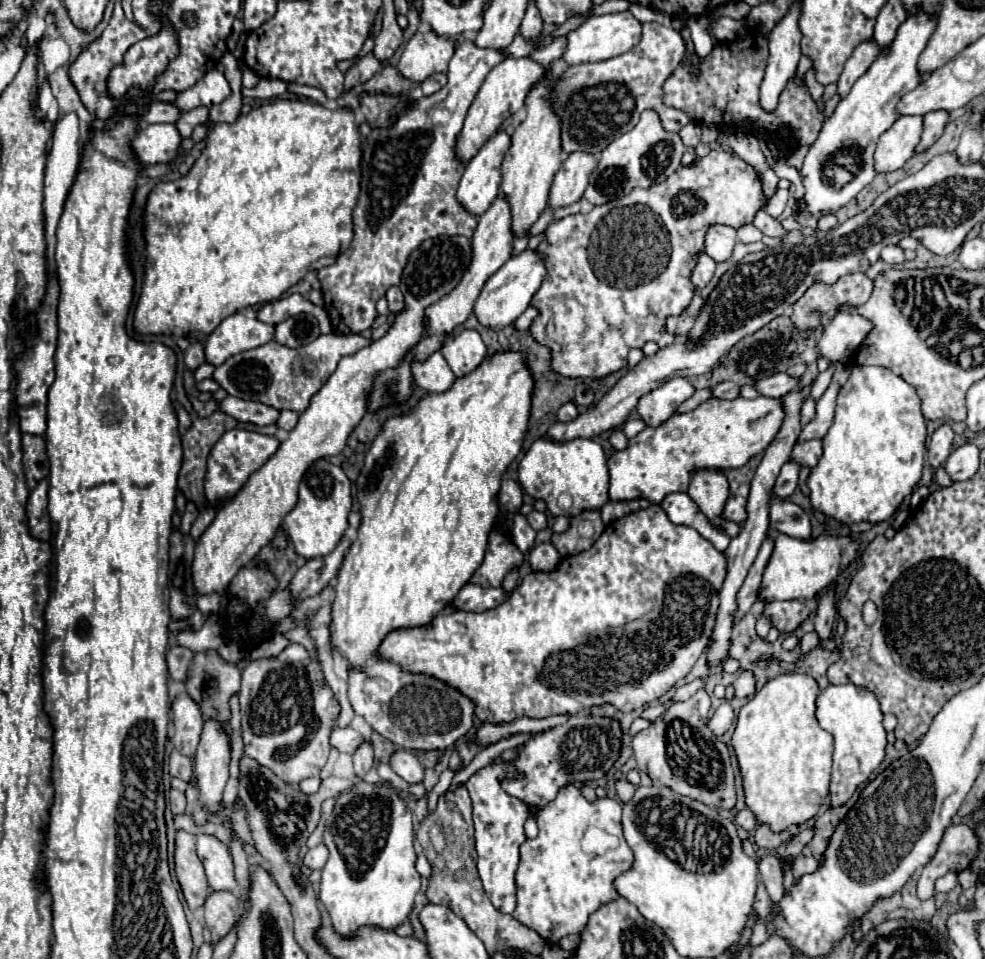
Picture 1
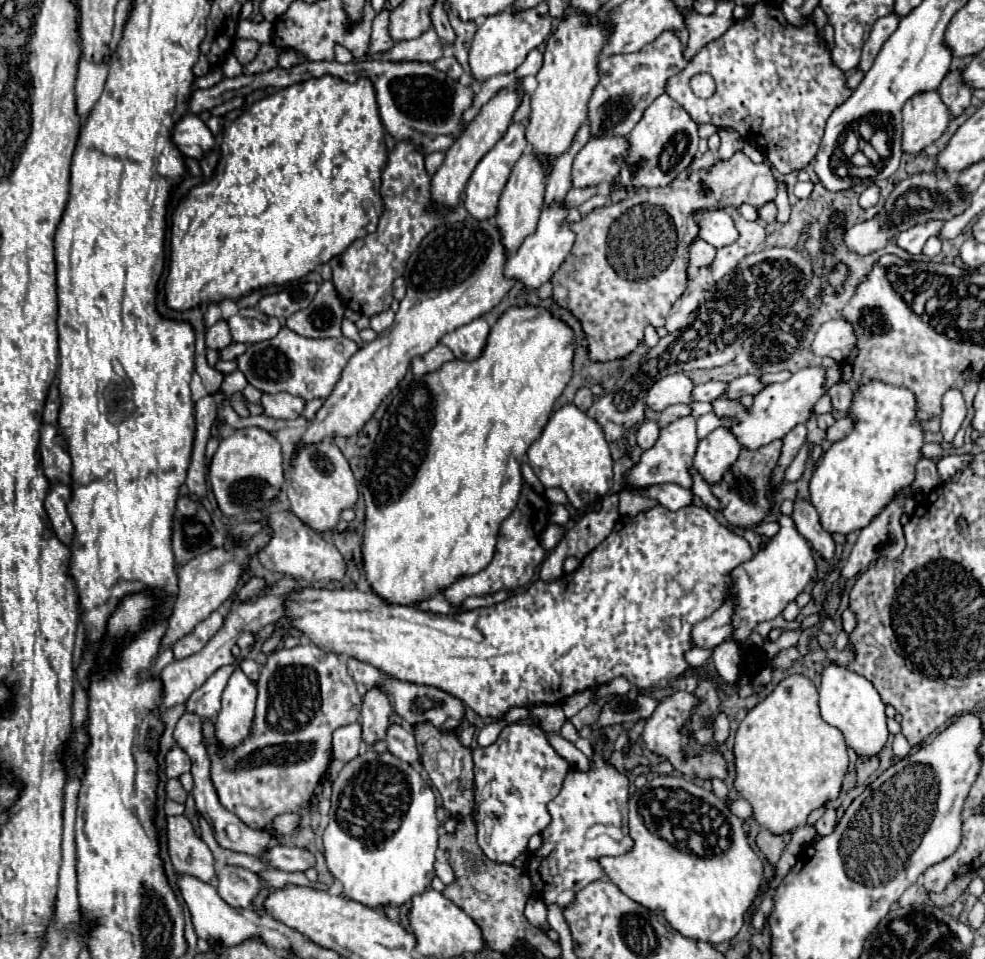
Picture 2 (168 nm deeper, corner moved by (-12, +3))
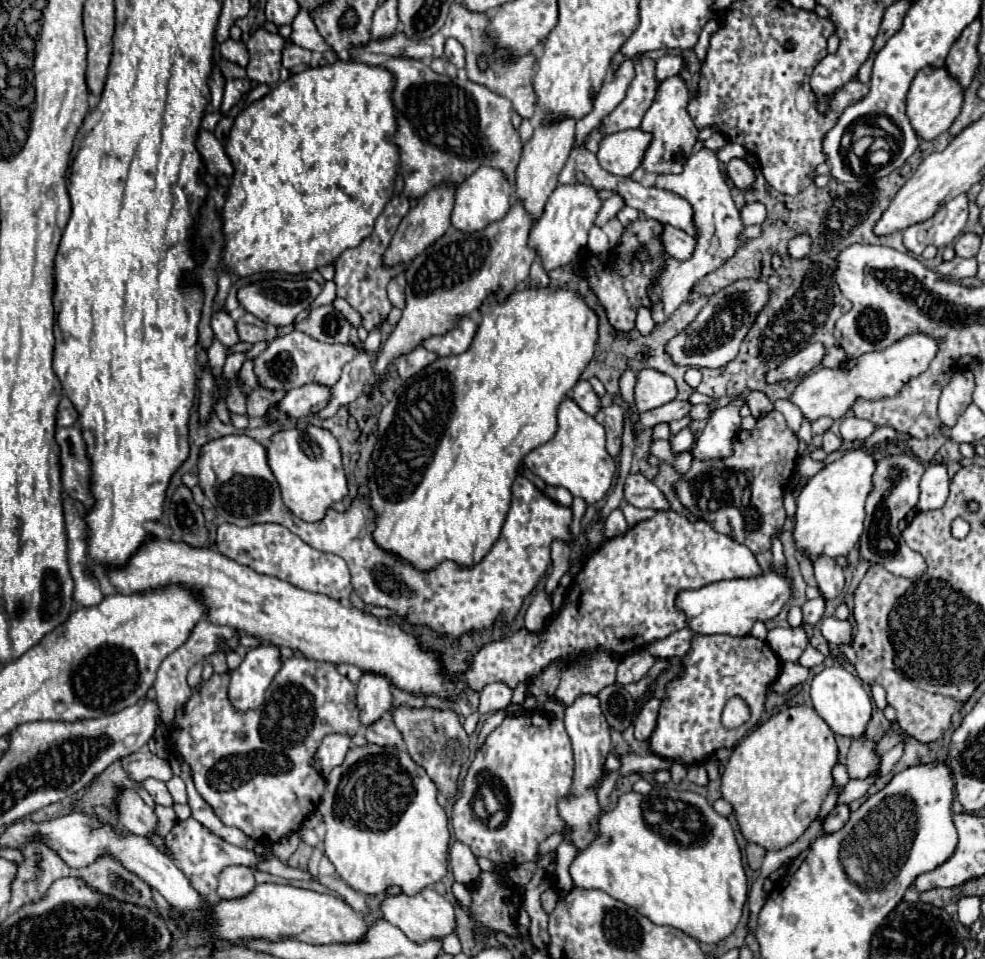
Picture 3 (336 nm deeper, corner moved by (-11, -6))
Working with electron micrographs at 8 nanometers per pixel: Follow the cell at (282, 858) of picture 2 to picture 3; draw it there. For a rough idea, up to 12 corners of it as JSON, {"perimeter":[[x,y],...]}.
{"perimeter":[[196,819],[176,821],[164,851],[190,885],[216,897],[228,865],[260,855],[230,845]]}

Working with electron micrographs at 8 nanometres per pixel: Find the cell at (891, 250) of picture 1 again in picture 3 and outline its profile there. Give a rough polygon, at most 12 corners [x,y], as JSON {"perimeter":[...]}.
{"perimeter":[[968,197],[948,201],[932,219],[904,229],[904,245],[920,255],[946,247],[964,229]]}

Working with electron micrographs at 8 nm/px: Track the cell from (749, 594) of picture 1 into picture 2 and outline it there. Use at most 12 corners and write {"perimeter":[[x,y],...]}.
{"perimeter":[[731,598],[691,632],[695,646],[715,648],[733,634]]}

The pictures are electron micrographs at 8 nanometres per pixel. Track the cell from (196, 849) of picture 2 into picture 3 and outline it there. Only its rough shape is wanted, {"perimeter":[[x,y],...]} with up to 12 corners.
{"perimeter":[[134,789],[116,797],[116,817],[136,835],[148,835],[156,847],[156,813]]}

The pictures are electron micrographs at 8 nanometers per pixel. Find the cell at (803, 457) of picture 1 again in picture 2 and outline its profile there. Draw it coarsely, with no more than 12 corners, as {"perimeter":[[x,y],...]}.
{"perimeter":[[847,416],[835,420],[831,428],[827,428],[827,440],[831,444],[845,438],[851,428]]}

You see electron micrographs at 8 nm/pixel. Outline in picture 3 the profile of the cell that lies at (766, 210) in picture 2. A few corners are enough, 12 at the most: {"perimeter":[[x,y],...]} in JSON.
{"perimeter":[[758,201],[746,203],[740,211],[744,225],[762,223],[766,207]]}

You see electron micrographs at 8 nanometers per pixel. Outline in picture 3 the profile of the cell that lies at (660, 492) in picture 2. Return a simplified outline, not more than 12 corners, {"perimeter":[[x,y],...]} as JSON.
{"perimeter":[[628,475],[630,505],[668,509],[662,491],[644,475]]}

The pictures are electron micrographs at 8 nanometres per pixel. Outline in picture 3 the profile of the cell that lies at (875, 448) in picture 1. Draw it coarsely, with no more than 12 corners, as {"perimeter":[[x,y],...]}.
{"perimeter":[[864,449],[816,473],[792,541],[810,563],[858,543],[876,461]]}

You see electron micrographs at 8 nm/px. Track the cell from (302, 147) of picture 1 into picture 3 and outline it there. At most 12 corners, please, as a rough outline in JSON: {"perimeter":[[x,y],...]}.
{"perimeter":[[336,59],[248,105],[224,263],[308,273],[372,233],[394,75]]}

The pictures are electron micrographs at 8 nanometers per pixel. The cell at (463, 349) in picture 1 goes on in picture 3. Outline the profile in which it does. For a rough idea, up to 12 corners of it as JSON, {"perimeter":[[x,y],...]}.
{"perimeter":[[460,317],[456,327],[444,335],[422,341],[436,355],[464,353],[476,321]]}

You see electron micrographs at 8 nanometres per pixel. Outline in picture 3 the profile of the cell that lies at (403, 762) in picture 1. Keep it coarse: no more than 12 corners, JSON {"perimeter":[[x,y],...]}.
{"perimeter":[[390,713],[364,727],[364,737],[376,745],[404,745]]}

